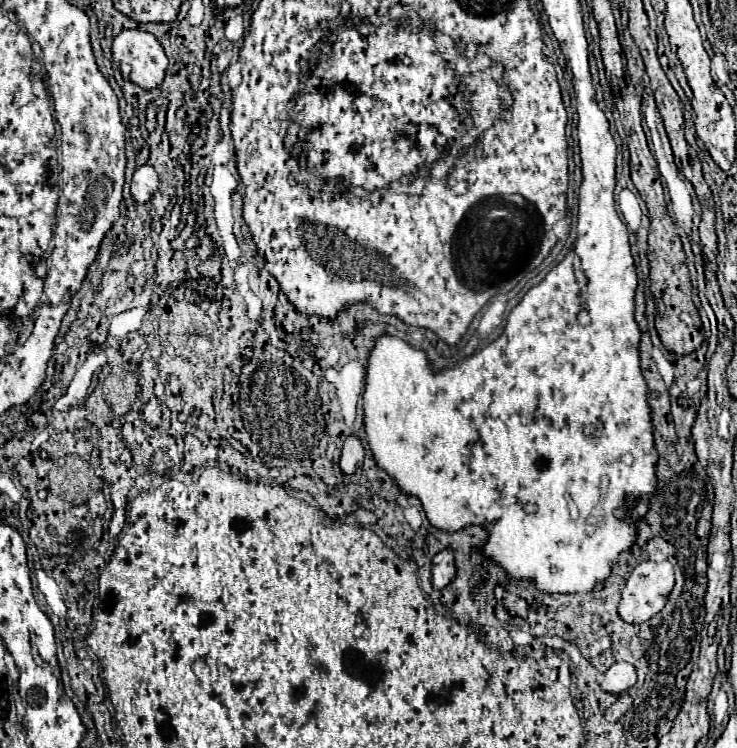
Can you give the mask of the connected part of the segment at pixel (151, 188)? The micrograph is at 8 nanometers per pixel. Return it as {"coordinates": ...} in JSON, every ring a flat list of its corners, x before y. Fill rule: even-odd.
{"coordinates":[[139,166,133,174,131,194,137,204,145,204,159,188,159,176,151,166]]}

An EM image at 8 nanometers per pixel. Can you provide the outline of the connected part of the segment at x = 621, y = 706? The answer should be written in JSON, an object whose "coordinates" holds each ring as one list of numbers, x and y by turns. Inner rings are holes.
{"coordinates":[[621,694,621,696,605,710,605,720,607,720,607,722,617,722,631,706,633,706,633,698,631,698,629,694]]}

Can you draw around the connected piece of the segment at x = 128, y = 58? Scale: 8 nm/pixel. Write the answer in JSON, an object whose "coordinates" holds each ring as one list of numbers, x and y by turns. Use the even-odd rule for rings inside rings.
{"coordinates":[[123,30,113,40,115,64,129,64,129,80,145,90,153,90,163,82,167,56,159,40,143,30]]}

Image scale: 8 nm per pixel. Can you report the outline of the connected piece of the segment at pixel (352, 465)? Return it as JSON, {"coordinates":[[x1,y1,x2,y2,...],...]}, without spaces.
{"coordinates":[[349,436,343,444,339,468,343,474,353,474,361,466,361,462,363,462,363,446,361,446,359,438]]}

